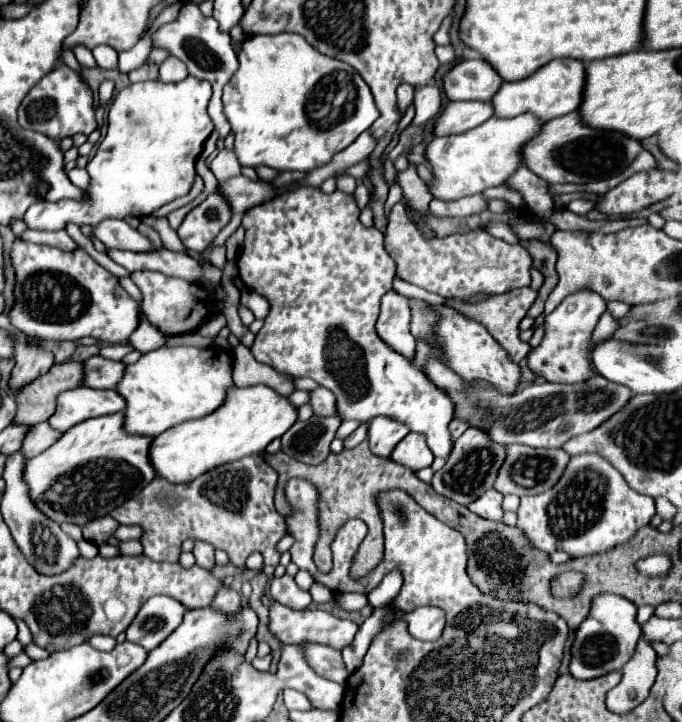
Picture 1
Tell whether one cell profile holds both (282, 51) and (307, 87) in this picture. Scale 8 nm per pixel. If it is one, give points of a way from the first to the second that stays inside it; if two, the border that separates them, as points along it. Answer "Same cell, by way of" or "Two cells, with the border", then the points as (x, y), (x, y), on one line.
Same cell, by way of (306, 88)

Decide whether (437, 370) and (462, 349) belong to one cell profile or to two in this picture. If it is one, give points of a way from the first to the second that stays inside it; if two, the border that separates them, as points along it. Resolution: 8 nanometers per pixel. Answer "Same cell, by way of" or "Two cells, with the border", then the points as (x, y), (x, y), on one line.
Two cells, with the border (424, 371), (426, 359), (441, 357), (463, 380), (468, 382), (480, 379), (489, 381), (500, 391), (506, 393), (514, 392), (522, 386)

